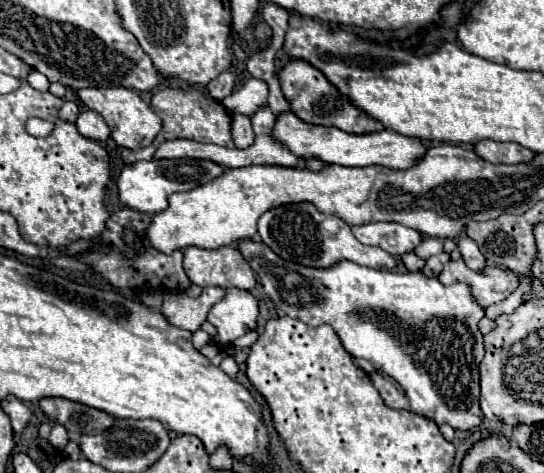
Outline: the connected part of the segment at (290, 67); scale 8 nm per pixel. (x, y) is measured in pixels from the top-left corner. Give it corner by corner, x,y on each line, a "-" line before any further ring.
290,59
278,73
278,81
282,87
284,97
290,103
292,113
310,123
310,125
326,125
326,127
338,127
346,133
358,133
358,135
366,135
366,133
376,133
376,131
384,131
384,125
372,117
368,117
362,109
358,109
354,103
346,101
346,97
342,93
338,93
338,89
334,85
330,85
330,81
326,81
326,75
318,69
314,69
314,65
310,65
308,61
302,59

